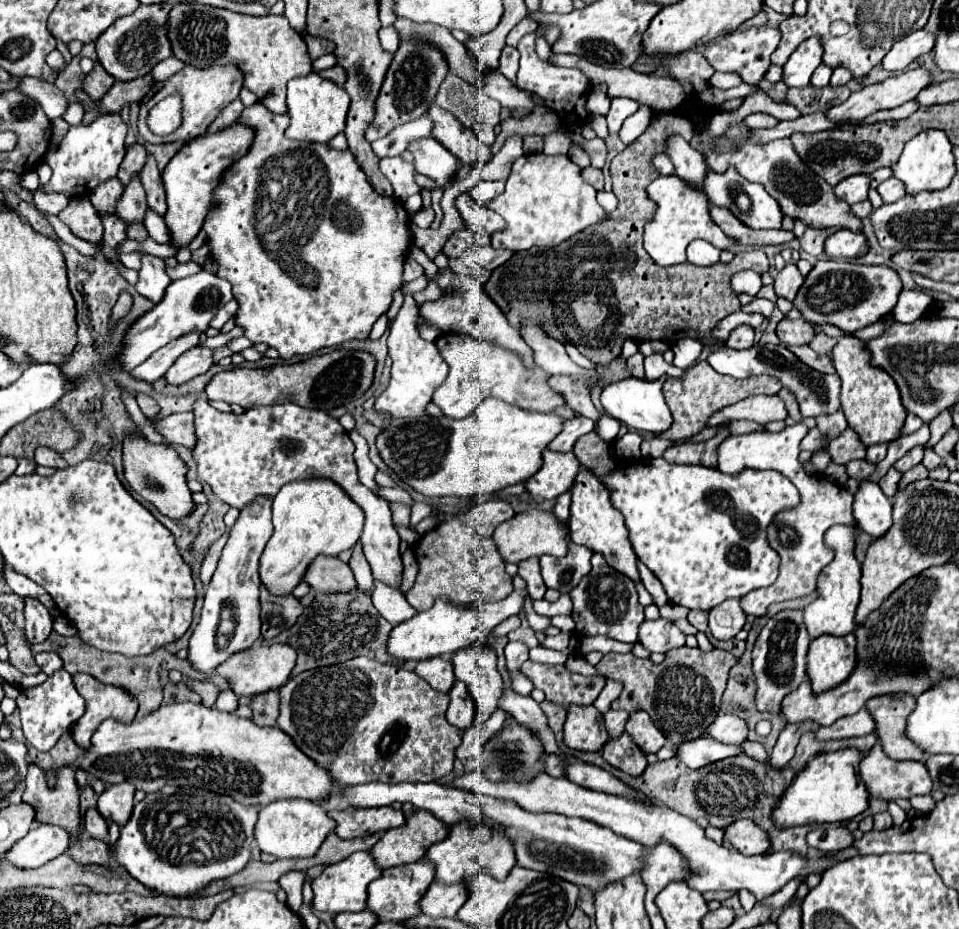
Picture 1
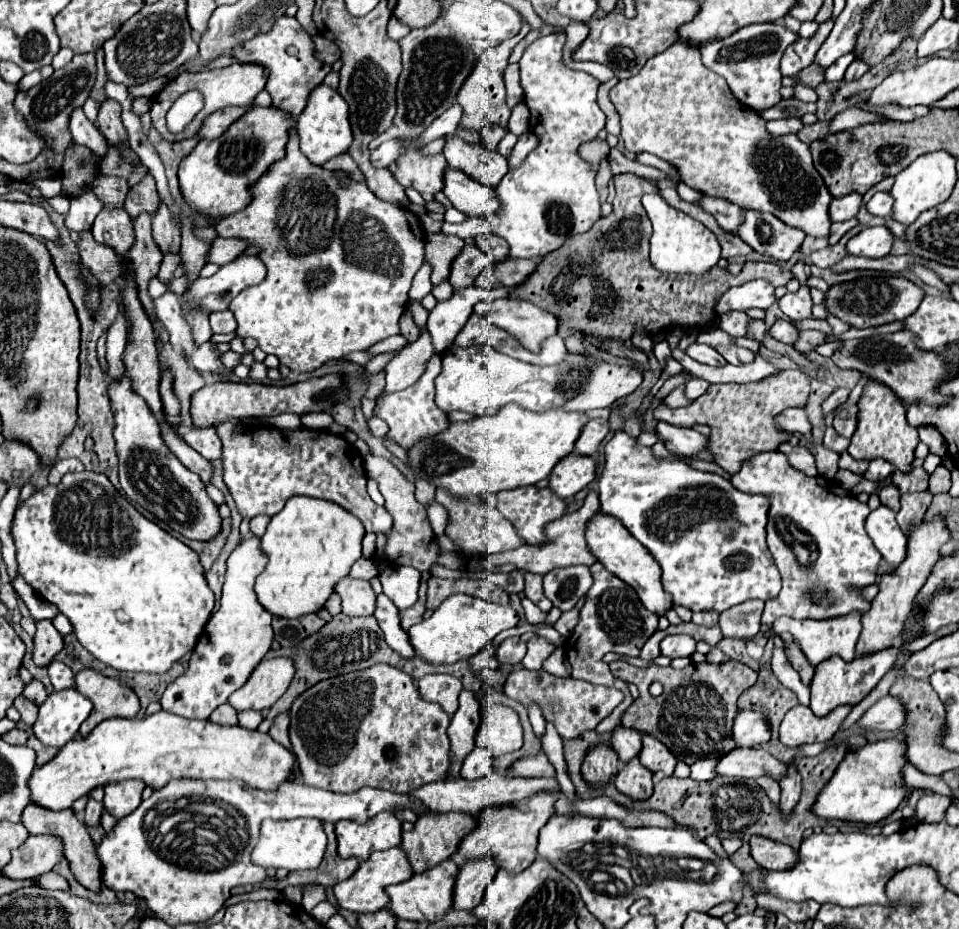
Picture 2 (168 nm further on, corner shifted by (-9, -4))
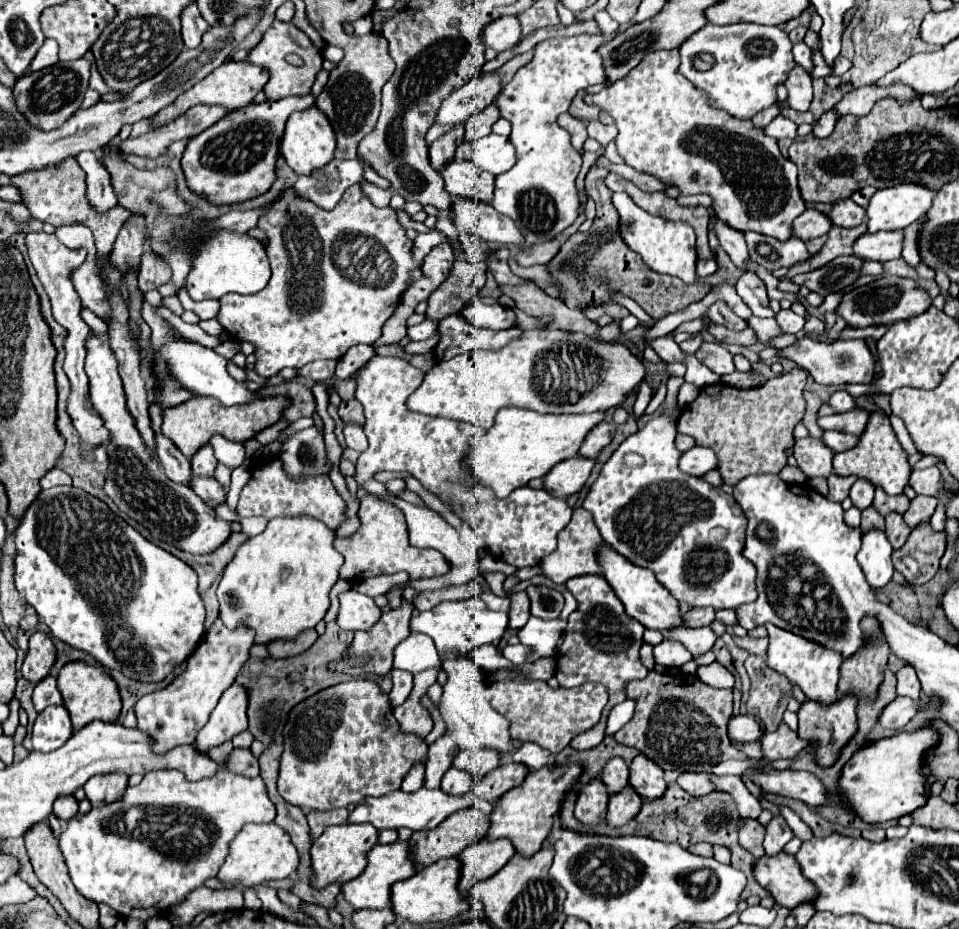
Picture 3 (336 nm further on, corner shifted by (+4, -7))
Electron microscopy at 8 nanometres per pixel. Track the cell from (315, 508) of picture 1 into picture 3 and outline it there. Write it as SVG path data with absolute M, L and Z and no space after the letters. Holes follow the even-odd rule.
M273 518L269 520L265 532L249 538L235 554L235 558L227 564L223 578L217 586L219 614L221 622L235 630L239 626L247 626L255 630L255 644L269 644L275 640L293 640L303 630L315 628L319 620L323 620L329 610L329 592L333 584L339 580L339 568L343 564L343 556L333 548L335 532L329 530L315 518Z

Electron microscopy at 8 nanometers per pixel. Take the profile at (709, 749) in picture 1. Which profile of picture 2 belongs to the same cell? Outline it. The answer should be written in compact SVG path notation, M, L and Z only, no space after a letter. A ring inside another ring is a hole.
M740 749L730 751L716 759L714 771L718 775L728 777L744 777L744 779L758 779L762 775L770 775L772 779L780 781L780 777L786 773L786 765L780 763L776 757L772 757L764 749Z

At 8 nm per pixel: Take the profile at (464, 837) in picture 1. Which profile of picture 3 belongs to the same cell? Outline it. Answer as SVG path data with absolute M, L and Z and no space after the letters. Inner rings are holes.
M553 764L529 772L525 782L509 790L505 796L501 796L501 800L493 808L487 840L507 836L519 854L523 854L525 858L533 856L549 836L553 828L553 816L561 810L567 792L577 784L581 772L583 772L581 764Z

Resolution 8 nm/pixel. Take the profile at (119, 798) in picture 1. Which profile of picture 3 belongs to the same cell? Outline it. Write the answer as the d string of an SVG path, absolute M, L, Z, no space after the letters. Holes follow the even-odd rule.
M99 774L97 778L89 778L89 782L85 782L83 788L93 806L105 806L121 798L121 794L127 788L127 776L125 774Z

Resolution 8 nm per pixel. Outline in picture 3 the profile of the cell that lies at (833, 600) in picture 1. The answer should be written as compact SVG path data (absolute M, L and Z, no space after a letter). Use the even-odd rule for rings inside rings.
M769 624L769 646L767 646L767 664L769 668L785 674L793 684L797 684L809 700L815 700L823 706L829 706L837 700L837 680L839 680L839 666L843 662L841 654L833 650L825 650L815 642L809 642L797 634L789 634L773 624Z

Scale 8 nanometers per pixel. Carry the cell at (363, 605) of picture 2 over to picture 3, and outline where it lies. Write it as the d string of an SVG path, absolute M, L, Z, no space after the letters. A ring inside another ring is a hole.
M347 590L339 596L341 602L341 610L337 616L337 624L343 630L369 630L369 626L373 626L373 622L377 622L377 618L381 616L381 610L377 608L377 604L373 602L373 598L359 594L355 590Z

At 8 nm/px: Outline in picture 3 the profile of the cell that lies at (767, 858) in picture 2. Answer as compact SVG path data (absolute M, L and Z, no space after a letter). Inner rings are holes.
M785 852L777 856L763 856L755 862L757 882L771 892L779 906L793 910L803 902L813 902L817 898L817 888L801 874L795 856Z

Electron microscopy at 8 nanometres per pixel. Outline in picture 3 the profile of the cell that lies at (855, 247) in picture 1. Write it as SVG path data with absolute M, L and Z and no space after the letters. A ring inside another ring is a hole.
M883 230L875 234L867 232L853 244L855 256L877 262L901 258L901 250L903 250L903 230L891 230L891 232Z

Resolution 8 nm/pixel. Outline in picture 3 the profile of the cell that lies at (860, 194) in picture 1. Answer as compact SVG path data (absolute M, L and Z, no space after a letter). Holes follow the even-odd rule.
M805 210L797 220L793 220L793 236L799 240L813 240L831 230L829 218L819 210Z

